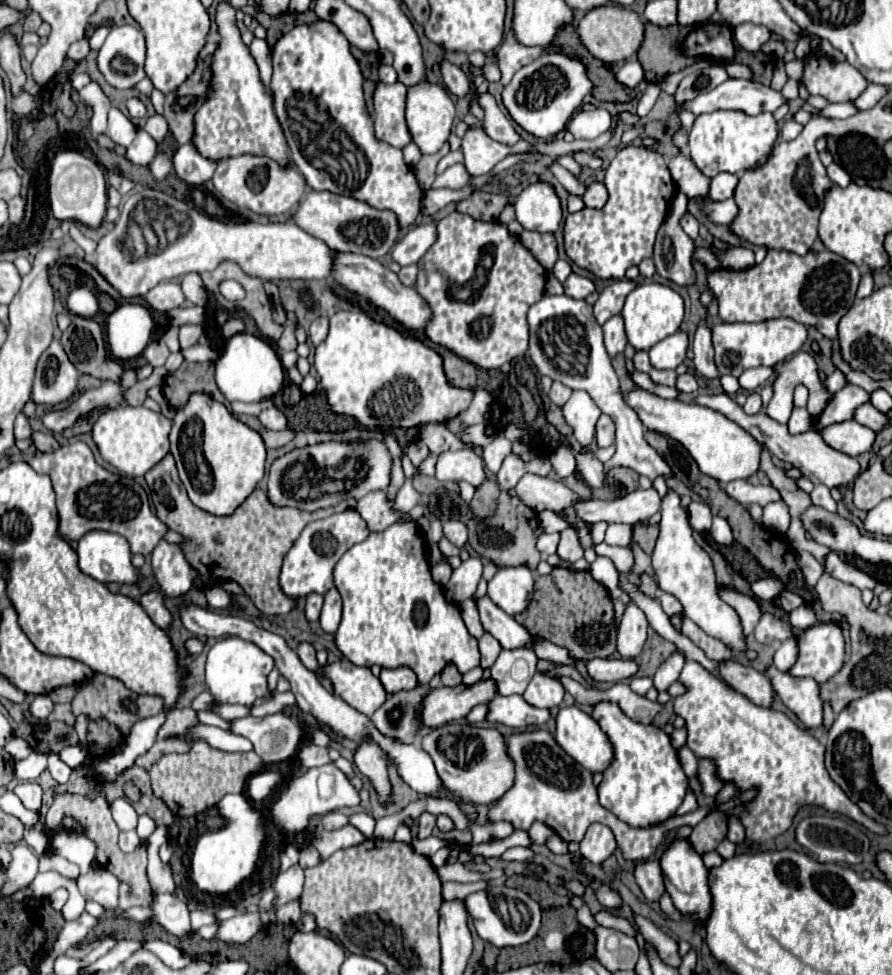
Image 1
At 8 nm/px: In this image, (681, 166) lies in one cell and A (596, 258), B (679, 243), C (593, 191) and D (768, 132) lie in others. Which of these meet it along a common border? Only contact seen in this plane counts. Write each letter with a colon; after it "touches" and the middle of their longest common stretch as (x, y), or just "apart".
A: touches (672, 176)
B: touches (684, 194)
C: apart
D: touches (696, 166)

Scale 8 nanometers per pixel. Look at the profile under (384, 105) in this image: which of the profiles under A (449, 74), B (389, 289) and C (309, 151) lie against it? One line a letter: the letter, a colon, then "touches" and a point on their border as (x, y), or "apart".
A: apart
B: apart
C: touches (379, 138)

